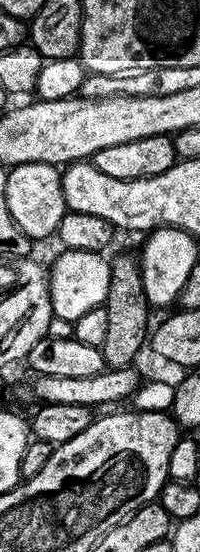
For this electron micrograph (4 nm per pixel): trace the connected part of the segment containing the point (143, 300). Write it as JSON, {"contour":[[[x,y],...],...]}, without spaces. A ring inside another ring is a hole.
{"contour":[[[119,255],[110,260],[111,276],[109,277],[109,293],[103,303],[105,313],[109,316],[109,326],[105,333],[105,341],[101,348],[104,368],[120,371],[134,364],[134,359],[142,353],[149,339],[149,323],[147,327],[147,311],[149,304],[144,283],[145,271],[140,260],[131,255]]]}

